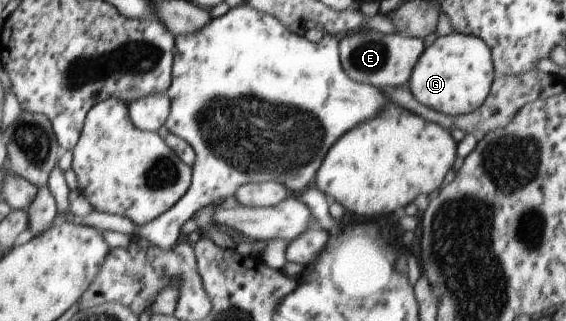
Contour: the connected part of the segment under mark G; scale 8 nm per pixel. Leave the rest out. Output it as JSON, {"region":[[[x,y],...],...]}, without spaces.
{"region":[[[452,32],[437,37],[430,46],[423,49],[408,78],[408,91],[418,103],[444,116],[467,115],[476,111],[484,103],[490,92],[491,78],[493,78],[493,68],[491,68],[491,56],[487,45],[479,37]]]}

